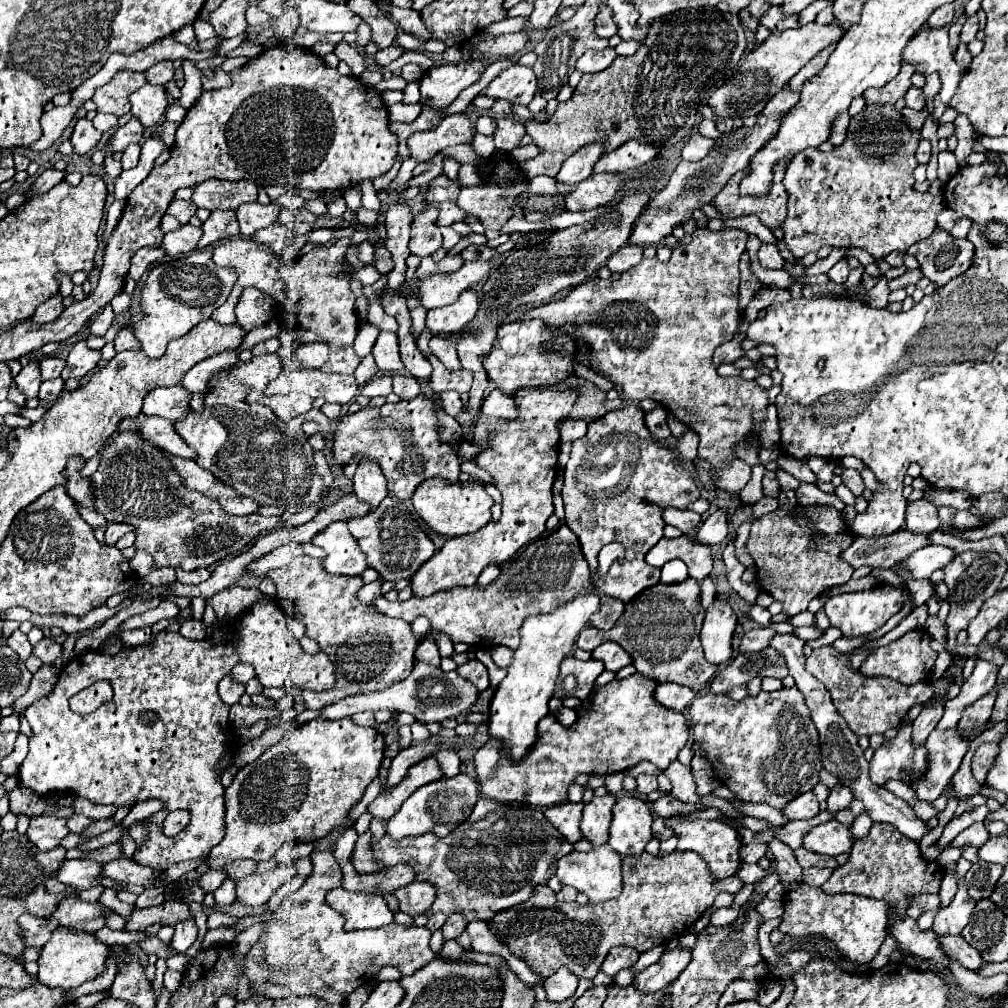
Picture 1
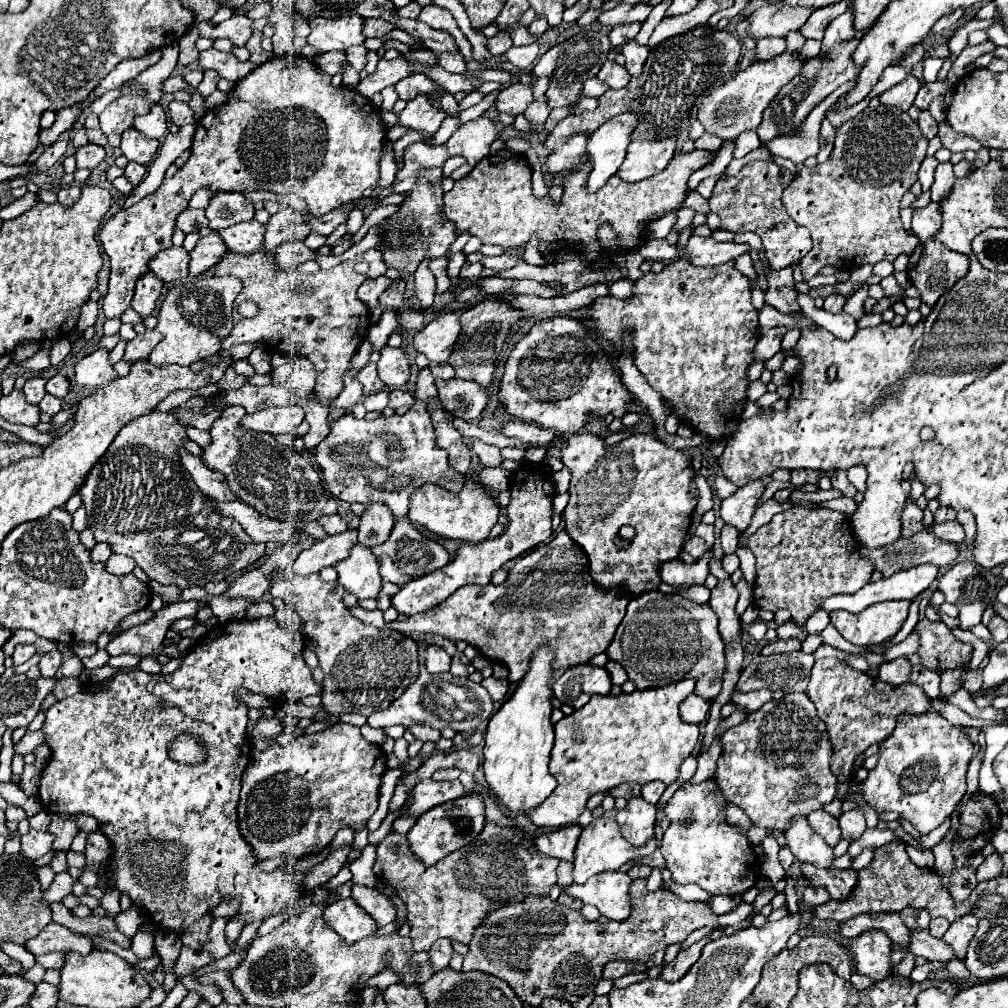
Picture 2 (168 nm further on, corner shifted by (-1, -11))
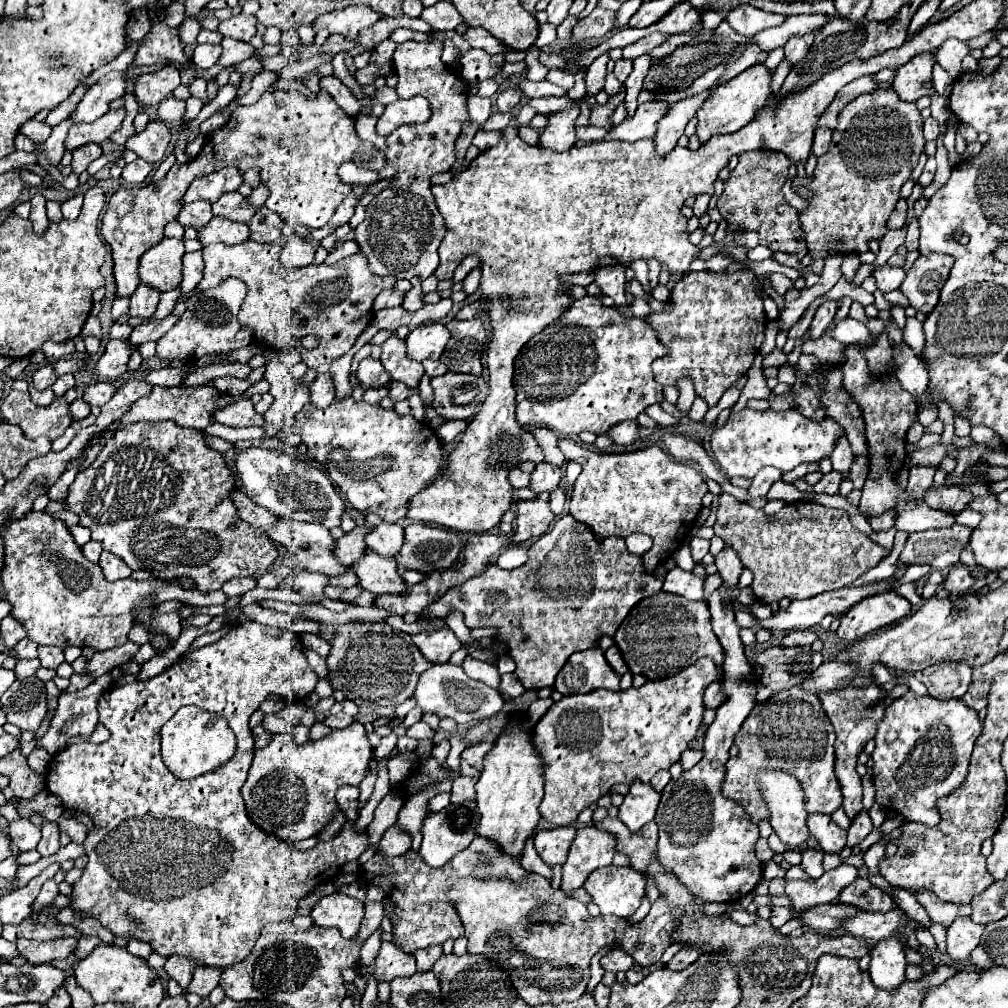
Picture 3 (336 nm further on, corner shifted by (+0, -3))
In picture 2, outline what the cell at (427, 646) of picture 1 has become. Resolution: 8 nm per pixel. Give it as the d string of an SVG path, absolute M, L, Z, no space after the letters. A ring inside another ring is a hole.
M431 645L427 647L425 651L425 667L429 673L443 673L443 671L449 671L449 665L451 665L451 657L445 653L443 647L437 647L437 645Z

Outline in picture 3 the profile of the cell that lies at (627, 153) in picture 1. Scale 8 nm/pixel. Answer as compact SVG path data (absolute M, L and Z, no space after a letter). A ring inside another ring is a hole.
M706 91L686 97L678 101L676 105L672 105L670 111L658 121L658 129L654 133L654 149L660 157L668 155L676 147L676 141L684 133L686 123L696 115L696 109L706 97L708 97Z

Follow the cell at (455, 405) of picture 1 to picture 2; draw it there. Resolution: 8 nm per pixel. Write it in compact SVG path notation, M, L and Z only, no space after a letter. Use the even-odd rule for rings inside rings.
M472 439L472 446L484 466L500 468L502 457L498 447L487 445L479 439Z

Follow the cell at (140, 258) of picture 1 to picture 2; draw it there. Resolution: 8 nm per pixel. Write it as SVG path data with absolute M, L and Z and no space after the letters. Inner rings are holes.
M145 273L135 285L131 307L139 313L139 317L145 319L155 311L161 293L163 293L163 283L153 273Z

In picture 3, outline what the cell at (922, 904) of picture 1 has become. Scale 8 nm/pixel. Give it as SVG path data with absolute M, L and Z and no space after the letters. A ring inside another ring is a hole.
M856 877L854 883L844 887L838 901L844 905L856 905L862 911L888 913L896 909L894 899L886 891L882 891L880 887L872 885L868 879L862 879L862 877Z

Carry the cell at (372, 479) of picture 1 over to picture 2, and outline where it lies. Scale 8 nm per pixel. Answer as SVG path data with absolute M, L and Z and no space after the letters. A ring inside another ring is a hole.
M381 503L367 505L367 511L365 515L361 515L359 523L359 543L365 547L375 547L385 543L385 539L389 539L393 531L393 523L395 517L385 505Z

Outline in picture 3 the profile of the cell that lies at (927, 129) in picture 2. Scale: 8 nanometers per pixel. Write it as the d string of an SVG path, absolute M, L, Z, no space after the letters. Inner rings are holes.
M928 117L924 121L924 137L926 141L936 141L940 135L940 127L938 127L938 121L934 117Z

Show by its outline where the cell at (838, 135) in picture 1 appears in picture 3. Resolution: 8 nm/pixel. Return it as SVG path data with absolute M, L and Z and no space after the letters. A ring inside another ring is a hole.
M818 127L816 133L814 133L814 145L812 145L812 153L816 157L824 155L830 147L830 141L832 141L832 131L828 127Z

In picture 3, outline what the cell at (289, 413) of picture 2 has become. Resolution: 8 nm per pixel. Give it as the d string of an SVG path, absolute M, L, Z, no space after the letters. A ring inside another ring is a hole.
M240 399L224 409L218 409L214 421L230 427L264 427L264 415L260 415L250 399Z

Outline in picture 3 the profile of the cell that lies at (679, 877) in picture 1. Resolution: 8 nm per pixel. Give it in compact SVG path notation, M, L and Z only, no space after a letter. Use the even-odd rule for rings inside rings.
M528 875L528 879L514 883L510 879L458 879L452 885L450 899L456 903L460 913L462 925L466 929L468 939L468 953L470 955L486 955L498 961L504 971L510 975L518 995L528 1005L544 1005L554 1003L560 1005L562 1001L576 1001L584 995L586 983L590 979L590 959L604 947L618 947L630 953L642 967L650 967L660 961L664 949L672 943L672 933L680 927L680 909L670 909L664 895L660 895L654 903L650 913L638 921L630 923L628 919L616 915L598 915L598 917L580 917L580 901L568 897L562 889L552 889L550 881L542 875Z

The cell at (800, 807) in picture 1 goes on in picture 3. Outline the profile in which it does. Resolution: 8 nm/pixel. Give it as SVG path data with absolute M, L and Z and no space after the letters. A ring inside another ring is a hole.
M810 813L808 815L808 829L818 839L820 847L826 853L840 853L846 845L846 831L832 823L830 815Z

